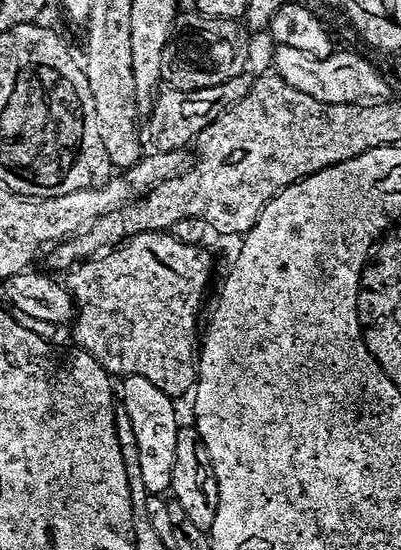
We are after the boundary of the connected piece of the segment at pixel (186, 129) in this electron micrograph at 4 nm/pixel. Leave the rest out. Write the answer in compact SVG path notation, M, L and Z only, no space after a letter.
M243 71L224 83L216 83L216 87L208 87L200 91L163 88L157 94L152 112L149 114L151 115L150 133L154 136L153 148L158 151L172 151L186 149L189 141L190 144L197 142L200 131L204 131L204 127L208 127L208 123L215 121L221 113L228 111L228 107L240 103L240 99L248 95L253 82L254 77L249 72Z

